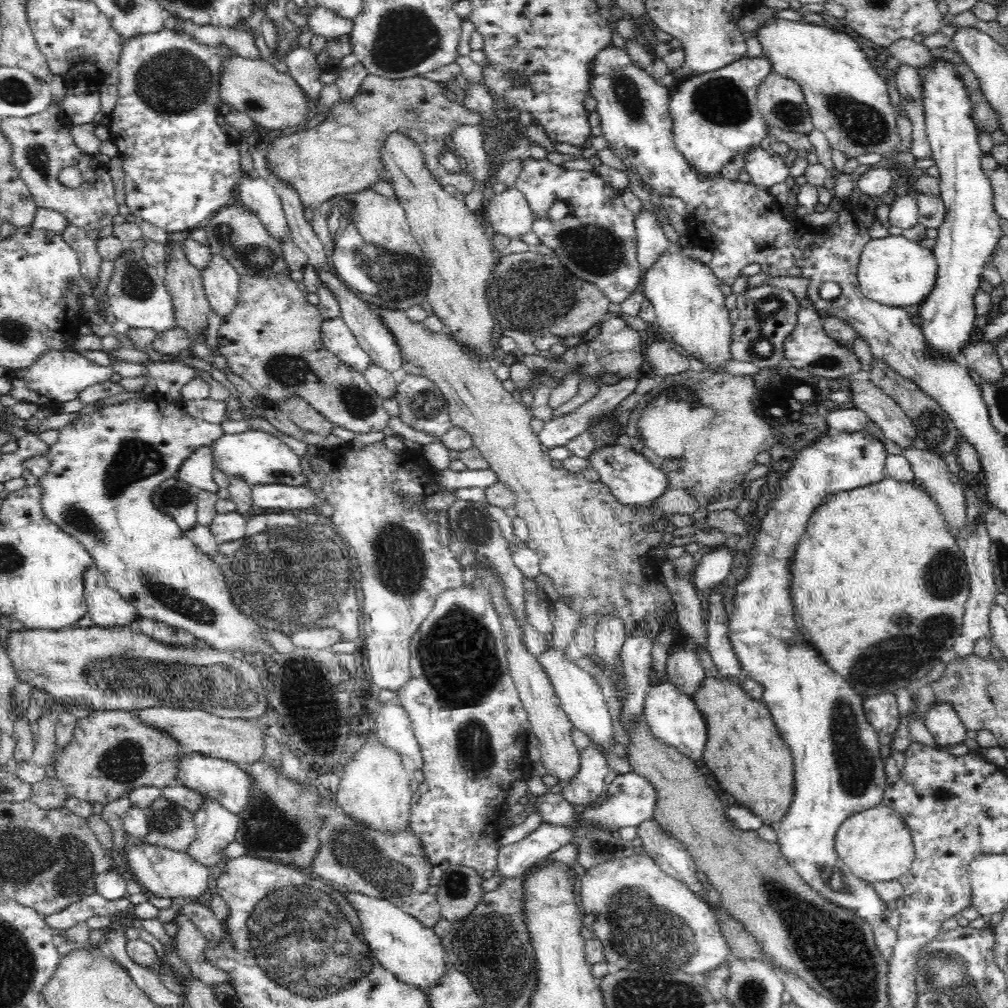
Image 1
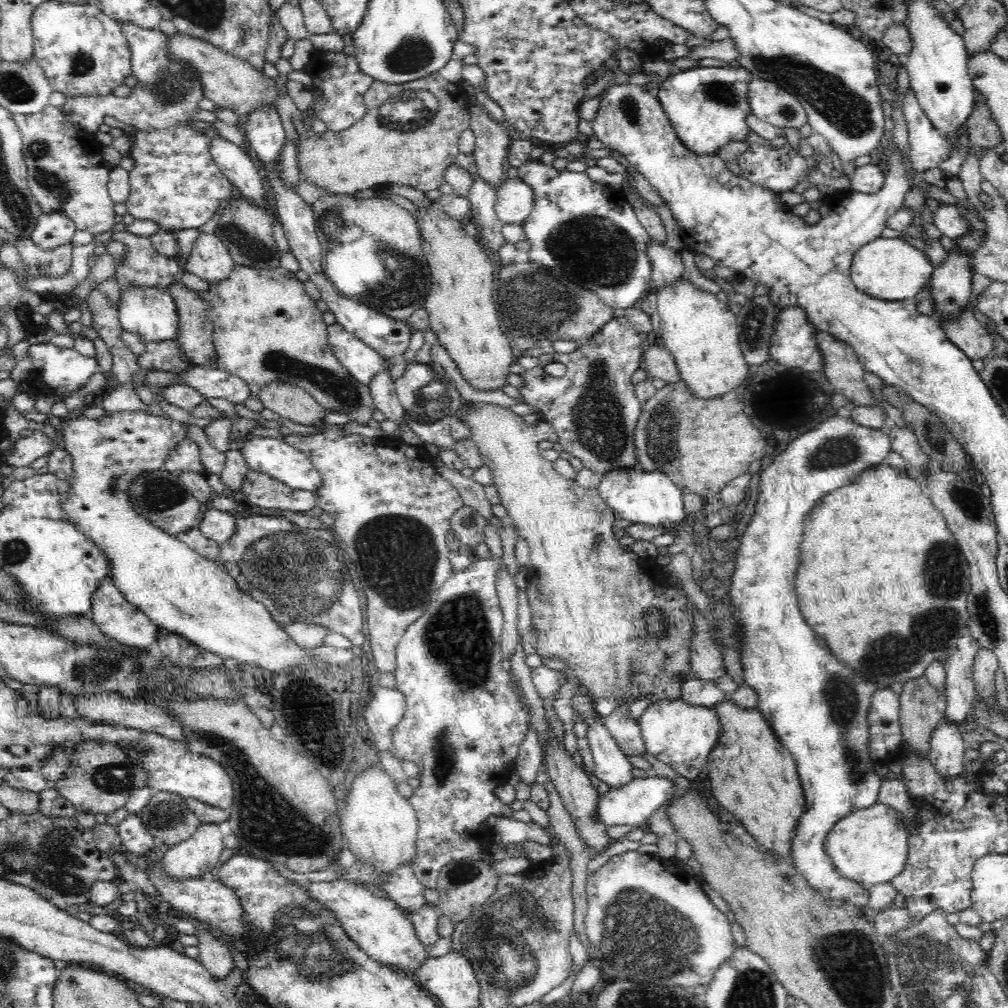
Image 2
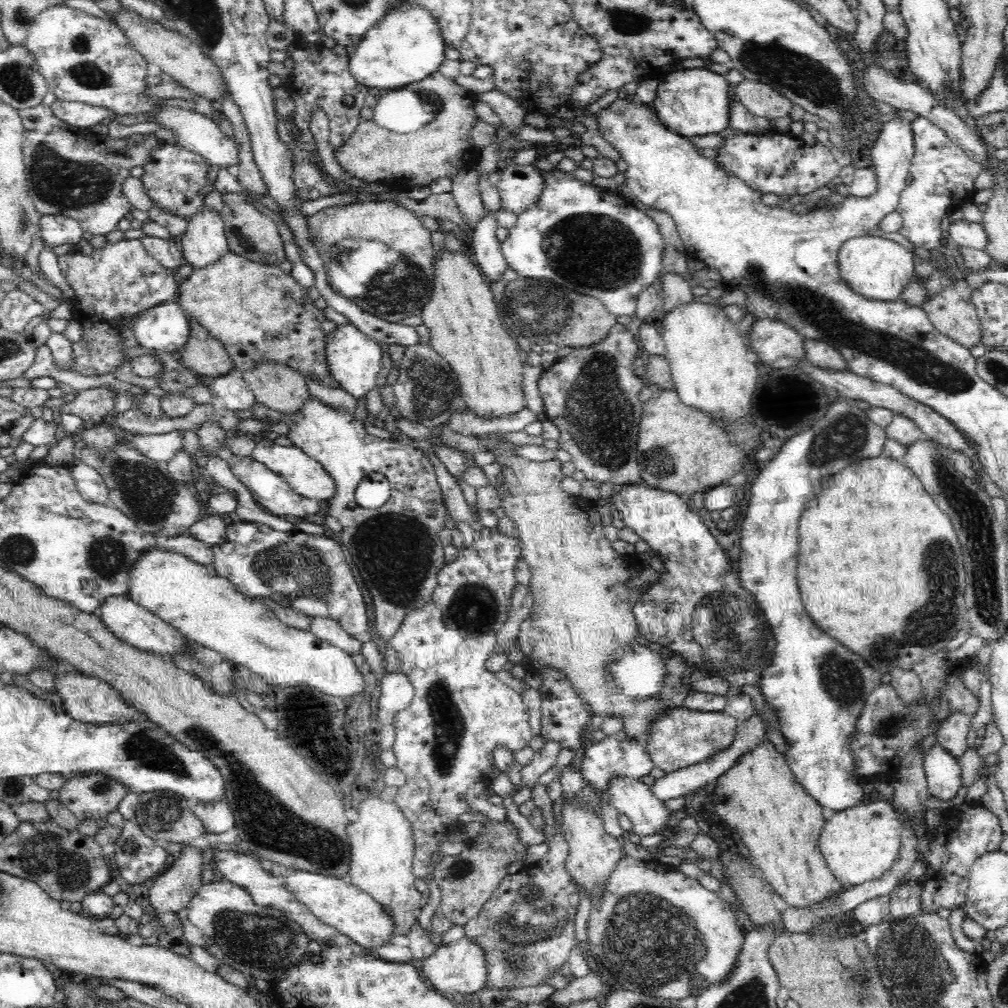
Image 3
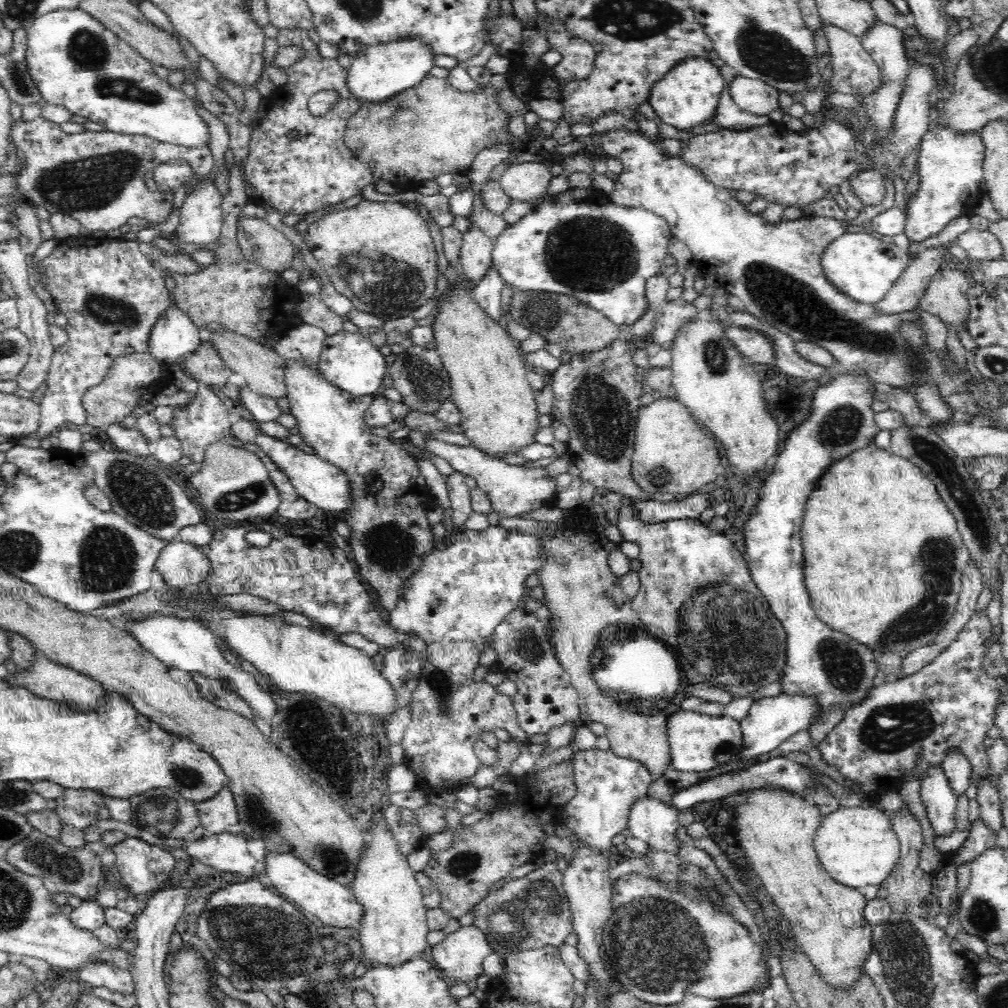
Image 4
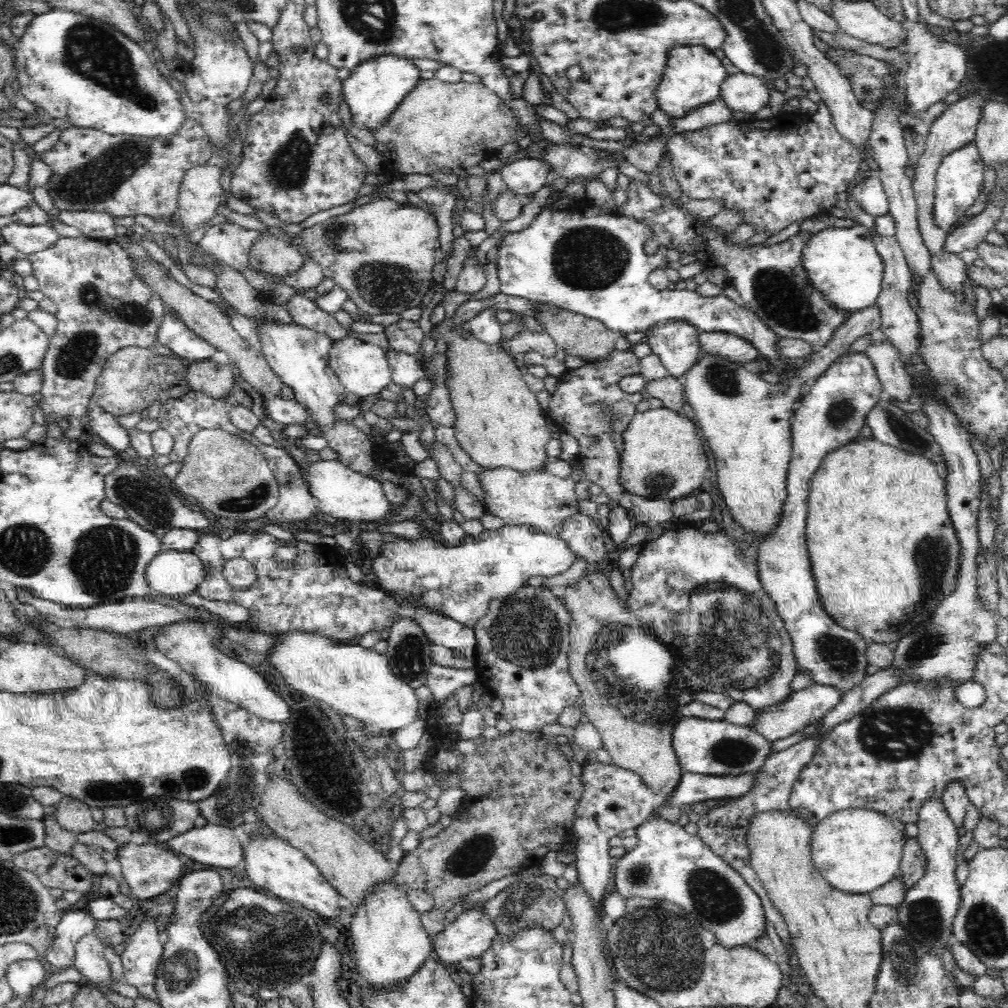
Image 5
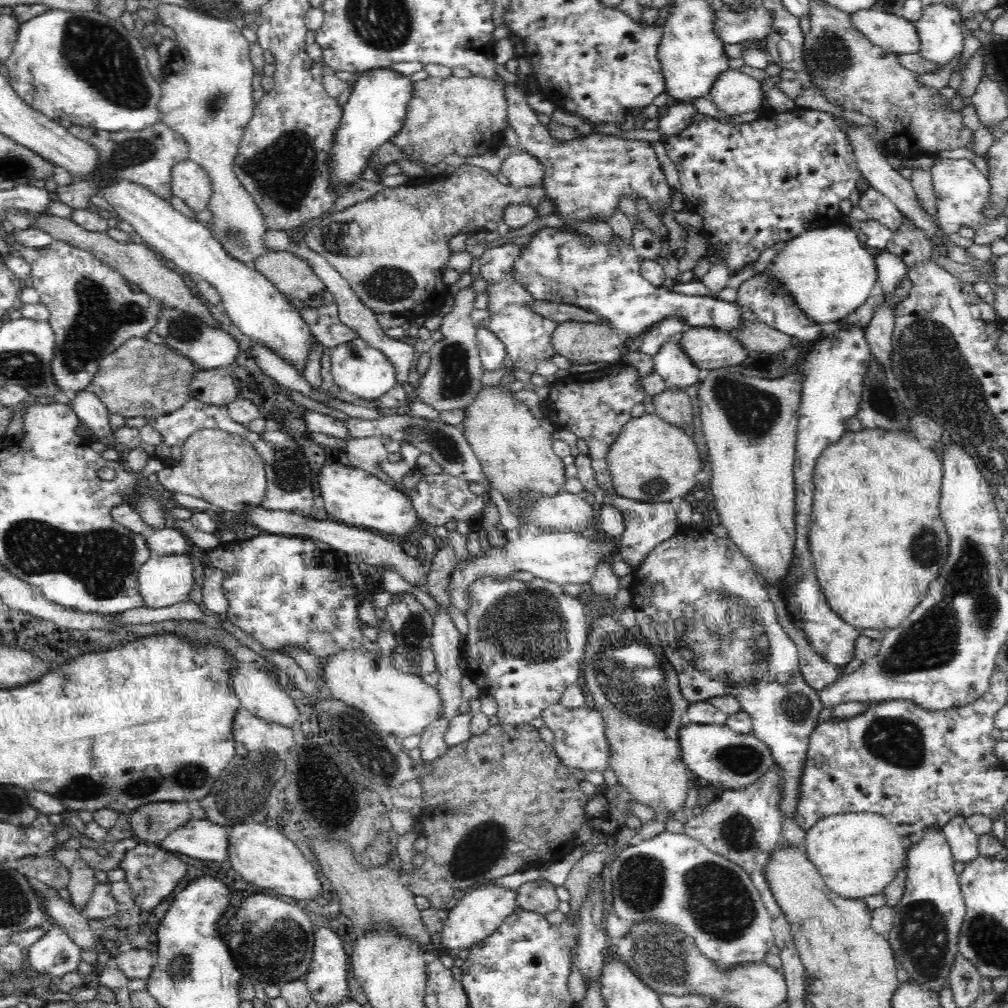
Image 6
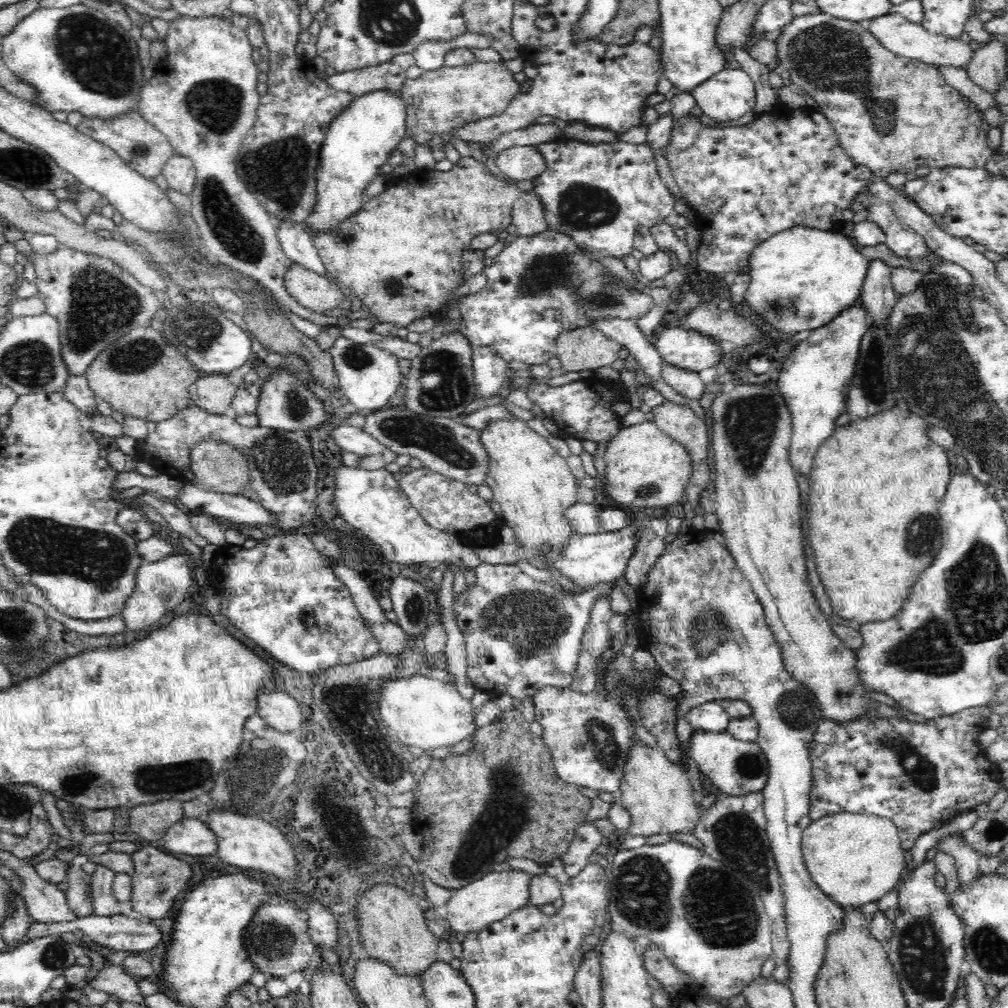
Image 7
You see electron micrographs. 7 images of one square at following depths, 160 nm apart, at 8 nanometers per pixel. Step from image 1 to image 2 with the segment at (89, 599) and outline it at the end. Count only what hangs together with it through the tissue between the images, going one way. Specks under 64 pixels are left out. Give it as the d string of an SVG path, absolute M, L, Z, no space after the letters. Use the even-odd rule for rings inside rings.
M106 578L97 588L91 610L94 624L102 631L102 634L128 647L147 649L150 644L154 644L160 638L160 626L155 625L137 606L130 604L124 594L114 586L112 578Z

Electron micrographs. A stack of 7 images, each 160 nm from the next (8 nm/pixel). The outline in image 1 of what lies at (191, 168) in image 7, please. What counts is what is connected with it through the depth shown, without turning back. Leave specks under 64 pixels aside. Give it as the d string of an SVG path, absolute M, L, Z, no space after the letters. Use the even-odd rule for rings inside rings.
M211 251L209 258L208 264L200 270L203 286L211 311L226 319L239 304L241 276L217 251Z

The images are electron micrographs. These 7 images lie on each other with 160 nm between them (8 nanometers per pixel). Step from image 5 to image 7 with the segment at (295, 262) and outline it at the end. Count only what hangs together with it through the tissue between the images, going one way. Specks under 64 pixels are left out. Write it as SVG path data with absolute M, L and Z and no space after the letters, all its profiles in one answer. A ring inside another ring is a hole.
M293 263L284 276L284 287L294 301L318 314L340 307L345 298L342 288L335 282Z

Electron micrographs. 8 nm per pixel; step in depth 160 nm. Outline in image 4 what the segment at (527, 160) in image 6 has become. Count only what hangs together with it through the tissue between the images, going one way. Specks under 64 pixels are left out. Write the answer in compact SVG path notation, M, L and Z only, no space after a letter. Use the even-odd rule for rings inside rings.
M524 161L508 165L498 181L511 200L536 202L547 192L552 179L550 166L541 162Z

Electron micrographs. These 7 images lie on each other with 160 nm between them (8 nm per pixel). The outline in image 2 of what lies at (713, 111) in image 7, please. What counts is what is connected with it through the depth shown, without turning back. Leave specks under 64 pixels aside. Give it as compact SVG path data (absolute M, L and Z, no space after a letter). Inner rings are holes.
M752 79L747 85L751 113L778 128L797 128L808 122L798 99L775 82Z

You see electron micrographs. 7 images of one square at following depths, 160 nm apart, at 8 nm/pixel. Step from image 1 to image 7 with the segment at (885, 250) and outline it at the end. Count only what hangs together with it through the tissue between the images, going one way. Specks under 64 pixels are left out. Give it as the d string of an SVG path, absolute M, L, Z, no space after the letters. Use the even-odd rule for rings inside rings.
M796 226L794 228L783 229L782 232L775 233L774 236L767 237L766 240L760 241L758 245L750 252L750 258L748 258L748 270L750 270L750 286L748 286L748 292L745 295L745 302L748 302L748 306L762 318L762 322L774 326L776 330L780 332L802 332L802 330L814 331L816 328L827 324L831 318L834 318L838 312L842 309L846 309L850 304L860 300L864 280L866 279L869 268L869 261L858 250L858 247L854 243L854 240L844 235L840 229L837 230L822 230L817 228L806 228L802 226Z

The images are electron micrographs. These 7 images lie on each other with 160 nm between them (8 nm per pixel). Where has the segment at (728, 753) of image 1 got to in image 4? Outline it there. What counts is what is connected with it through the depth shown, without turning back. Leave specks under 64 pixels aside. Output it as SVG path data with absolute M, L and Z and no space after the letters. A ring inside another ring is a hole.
M780 788L745 792L734 799L742 799L734 809L740 846L759 875L762 885L766 887L766 891L783 913L786 926L792 926L798 940L797 946L804 950L803 954L810 959L811 966L818 971L819 978L822 978L822 982L830 986L831 990L843 990L843 992L852 990L860 980L860 972L862 972L860 966L866 962L866 958L872 952L873 927L864 916L868 900L863 892L835 883L819 864L813 840L821 824L821 812L814 804L806 802L800 794Z

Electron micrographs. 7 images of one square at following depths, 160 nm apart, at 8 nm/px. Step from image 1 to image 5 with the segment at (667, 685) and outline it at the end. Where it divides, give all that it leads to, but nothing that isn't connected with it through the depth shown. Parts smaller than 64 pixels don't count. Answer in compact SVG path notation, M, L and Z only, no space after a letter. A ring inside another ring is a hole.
M682 717L673 730L673 746L682 768L682 773L691 773L708 776L744 776L758 773L765 761L769 759L772 744L766 741L764 736L760 736L753 729L739 727L727 720L706 720L696 717Z

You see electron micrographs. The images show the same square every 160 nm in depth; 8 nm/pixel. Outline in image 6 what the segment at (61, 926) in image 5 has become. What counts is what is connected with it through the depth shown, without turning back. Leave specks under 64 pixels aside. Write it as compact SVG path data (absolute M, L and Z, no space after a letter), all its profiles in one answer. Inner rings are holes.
M53 923L44 936L26 949L24 961L28 976L32 971L61 977L77 970L83 958L81 948L66 933L66 929Z

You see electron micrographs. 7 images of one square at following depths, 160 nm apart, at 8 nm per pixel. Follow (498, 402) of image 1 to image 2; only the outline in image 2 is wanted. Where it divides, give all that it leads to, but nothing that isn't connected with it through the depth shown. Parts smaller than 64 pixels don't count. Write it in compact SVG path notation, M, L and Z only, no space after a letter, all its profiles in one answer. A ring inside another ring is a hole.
M463 400L462 405L474 405L475 410L466 412L459 419L467 423L471 430L471 439L476 444L481 454L483 464L486 465L492 473L492 482L498 487L500 493L501 504L505 506L508 516L513 520L513 524L517 528L518 535L524 537L530 548L529 557L531 565L529 575L527 577L526 592L531 606L531 622L532 631L536 633L536 652L544 658L562 658L566 662L570 662L570 669L580 681L580 686L584 688L587 696L592 698L602 698L602 696L616 696L618 700L622 700L620 696L626 692L632 694L634 700L638 700L640 695L650 697L650 703L658 703L662 699L678 699L681 695L682 683L685 682L687 674L691 666L691 648L690 641L693 635L693 624L691 621L691 612L694 611L692 603L686 597L680 586L667 585L667 587L655 587L652 582L653 578L644 574L643 559L631 550L631 547L622 546L618 538L614 535L614 509L607 506L606 501L599 495L599 490L584 488L576 482L576 479L570 479L560 475L555 469L552 462L542 457L538 442L540 440L558 441L558 435L555 428L545 421L540 421L540 426L534 427L526 423L522 417L513 414L510 410L496 404L483 404L474 402L466 402ZM647 607L660 608L664 611L664 615L668 617L668 635L662 639L651 638L643 628L642 612Z

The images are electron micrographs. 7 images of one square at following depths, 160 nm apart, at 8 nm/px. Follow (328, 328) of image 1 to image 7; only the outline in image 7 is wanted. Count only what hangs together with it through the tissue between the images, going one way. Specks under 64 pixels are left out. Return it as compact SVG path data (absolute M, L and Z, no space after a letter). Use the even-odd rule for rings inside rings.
M340 337L328 351L333 358L339 389L359 410L369 410L372 413L382 410L389 406L389 400L397 390L402 389L403 375L398 368L399 358L386 349L354 343L352 340Z

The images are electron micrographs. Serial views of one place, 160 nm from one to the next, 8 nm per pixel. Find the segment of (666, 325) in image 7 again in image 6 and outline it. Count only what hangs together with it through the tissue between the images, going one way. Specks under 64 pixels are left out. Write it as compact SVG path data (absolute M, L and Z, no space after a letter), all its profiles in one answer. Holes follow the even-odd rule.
M691 328L681 334L679 348L702 371L736 369L748 358L748 351L731 334L712 328Z

